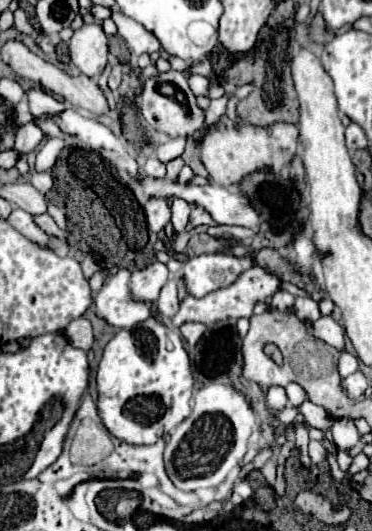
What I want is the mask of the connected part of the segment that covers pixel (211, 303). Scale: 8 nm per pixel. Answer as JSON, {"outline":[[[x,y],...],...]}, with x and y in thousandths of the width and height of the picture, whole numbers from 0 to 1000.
{"outline":[[[680,497],[680,501],[669,501],[664,508],[653,508],[648,520],[642,520],[626,535],[616,535],[616,539],[605,539],[605,542],[589,542],[589,546],[556,554],[551,561],[535,561],[535,565],[530,565],[530,561],[519,561],[519,557],[503,557],[503,561],[487,569],[487,580],[481,580],[481,588],[470,591],[470,599],[465,599],[465,614],[481,618],[481,614],[497,610],[497,606],[573,610],[573,606],[599,603],[599,599],[632,599],[632,603],[637,603],[637,599],[669,599],[669,595],[680,591],[685,573],[691,573],[691,569],[707,569],[712,561],[723,561],[723,557],[734,557],[739,550],[750,550],[750,546],[755,546],[755,535],[761,535],[755,520],[723,512],[718,505],[702,505],[702,501]]]}

